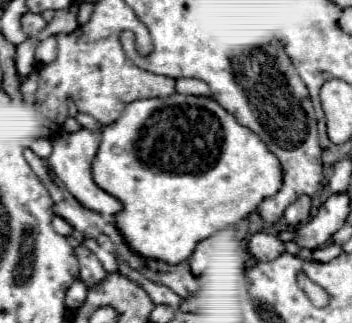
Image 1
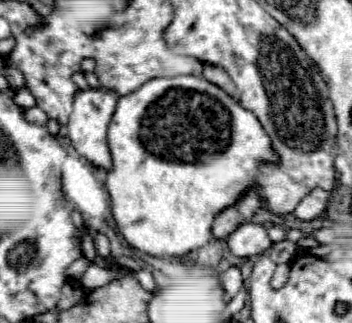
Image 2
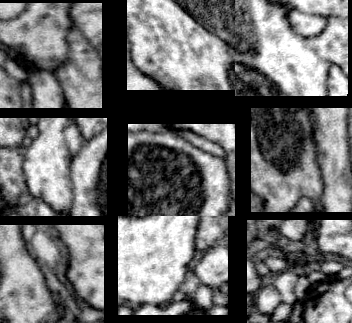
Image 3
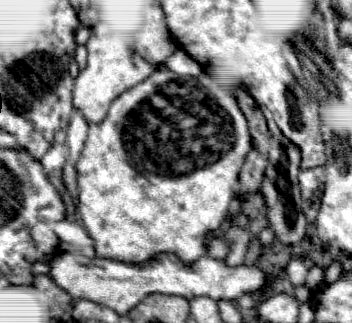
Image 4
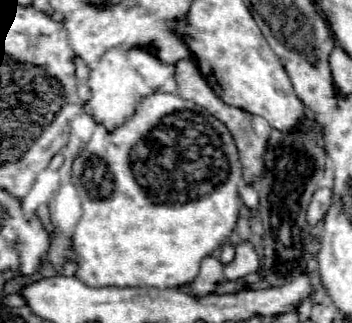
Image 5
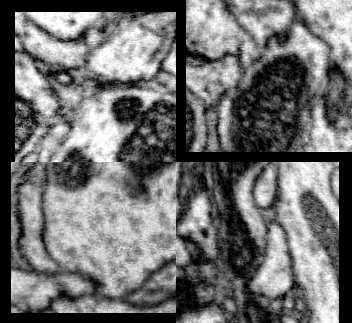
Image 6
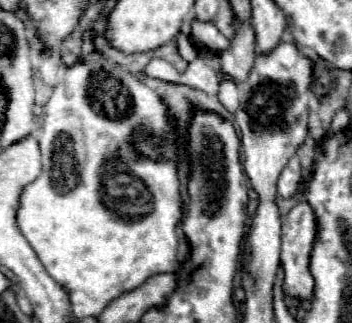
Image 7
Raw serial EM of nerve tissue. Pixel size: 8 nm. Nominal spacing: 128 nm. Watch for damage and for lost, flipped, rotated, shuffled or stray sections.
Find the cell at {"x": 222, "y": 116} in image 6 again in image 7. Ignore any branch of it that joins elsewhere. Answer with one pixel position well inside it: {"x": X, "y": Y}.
{"x": 228, "y": 96}

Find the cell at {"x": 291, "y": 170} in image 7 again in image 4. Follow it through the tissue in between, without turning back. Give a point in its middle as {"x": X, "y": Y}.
{"x": 310, "y": 179}

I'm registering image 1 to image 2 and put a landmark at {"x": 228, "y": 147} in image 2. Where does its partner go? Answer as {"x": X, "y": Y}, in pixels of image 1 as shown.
{"x": 218, "y": 157}

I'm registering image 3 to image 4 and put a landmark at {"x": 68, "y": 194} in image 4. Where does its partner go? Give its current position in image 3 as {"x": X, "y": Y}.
{"x": 32, "y": 254}

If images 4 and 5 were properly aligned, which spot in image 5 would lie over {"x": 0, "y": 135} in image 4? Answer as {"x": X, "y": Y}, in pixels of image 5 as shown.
{"x": 0, "y": 158}

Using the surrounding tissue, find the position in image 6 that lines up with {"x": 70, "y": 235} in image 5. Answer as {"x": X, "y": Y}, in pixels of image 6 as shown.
{"x": 51, "y": 222}

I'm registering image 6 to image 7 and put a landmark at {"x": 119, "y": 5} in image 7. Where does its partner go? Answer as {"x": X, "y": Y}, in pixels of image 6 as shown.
{"x": 123, "y": 25}

